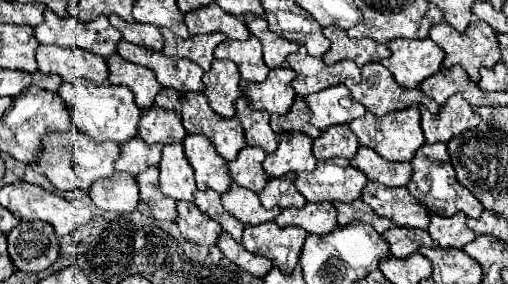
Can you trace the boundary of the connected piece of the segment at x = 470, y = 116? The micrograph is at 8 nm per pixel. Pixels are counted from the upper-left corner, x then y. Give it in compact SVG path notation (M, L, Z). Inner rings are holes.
M462 93L452 95L438 115L432 115L426 107L420 107L420 115L426 143L448 143L450 139L460 137L464 131L474 129L482 121L480 115L464 101Z

